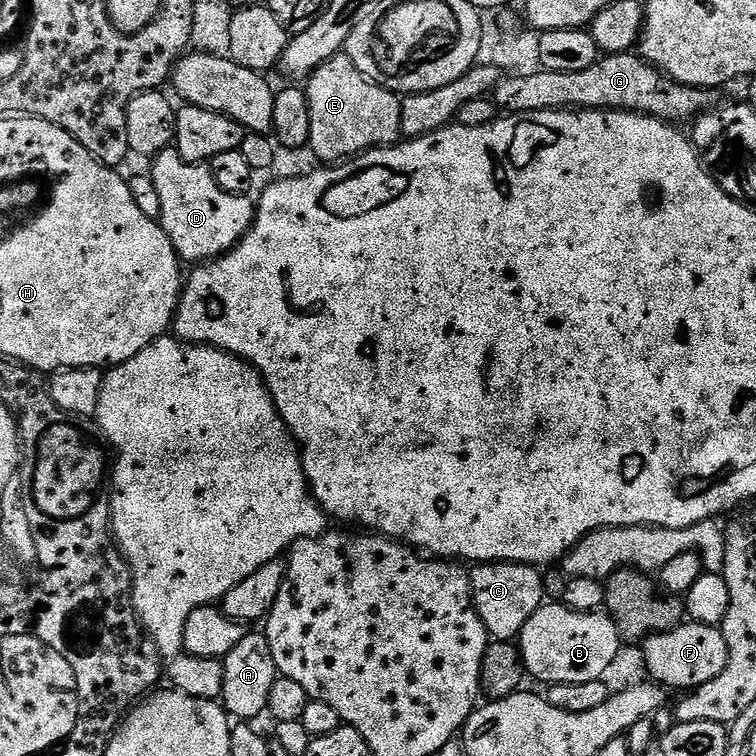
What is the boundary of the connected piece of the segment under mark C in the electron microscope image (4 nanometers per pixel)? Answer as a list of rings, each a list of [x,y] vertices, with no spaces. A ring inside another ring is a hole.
[[[497,562],[495,564],[476,564],[470,572],[472,582],[472,607],[482,618],[489,637],[496,642],[512,642],[517,639],[526,626],[526,622],[545,603],[544,580],[540,577],[541,569],[530,564],[510,564]]]

